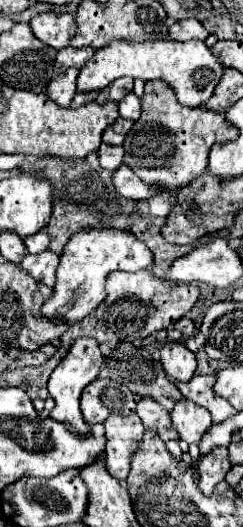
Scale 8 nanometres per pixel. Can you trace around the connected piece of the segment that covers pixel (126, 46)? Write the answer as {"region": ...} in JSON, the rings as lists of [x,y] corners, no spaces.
{"region":[[[112,41],[108,47],[98,49],[92,59],[80,69],[78,75],[78,91],[102,91],[112,81],[120,77],[132,77],[142,81],[166,81],[176,101],[184,107],[202,107],[214,93],[214,87],[218,85],[220,77],[224,73],[224,67],[220,61],[210,53],[210,49],[204,45],[204,41],[144,41],[144,43],[132,43],[132,41]]]}

